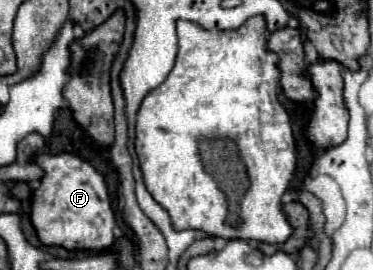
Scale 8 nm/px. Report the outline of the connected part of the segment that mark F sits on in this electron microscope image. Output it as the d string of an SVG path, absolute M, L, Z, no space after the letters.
M41 154L33 158L45 172L41 186L33 194L31 206L31 222L37 230L37 236L47 246L63 246L67 250L105 250L113 244L113 228L115 228L115 212L111 208L109 190L105 178L85 160L75 154Z

